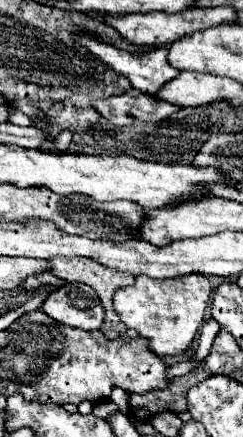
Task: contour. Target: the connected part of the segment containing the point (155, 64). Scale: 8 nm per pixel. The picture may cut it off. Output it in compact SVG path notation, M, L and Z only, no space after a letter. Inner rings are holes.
M89 36L79 38L79 44L87 46L93 56L109 64L115 72L129 78L133 82L133 88L151 96L159 94L163 84L179 76L179 70L173 68L167 60L167 48L157 48L147 54L137 54L103 44Z

